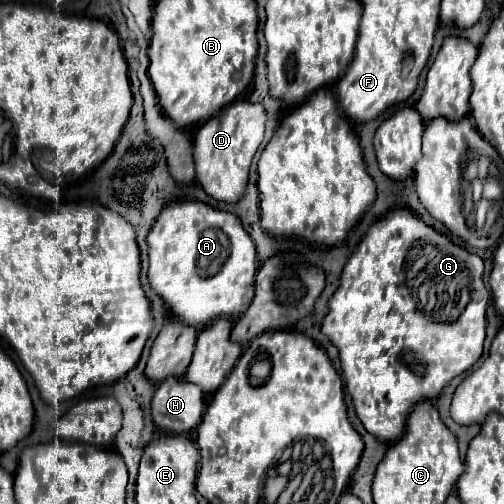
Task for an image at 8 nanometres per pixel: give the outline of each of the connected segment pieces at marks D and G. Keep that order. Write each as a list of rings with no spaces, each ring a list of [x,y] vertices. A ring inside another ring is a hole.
[[[235,101],[219,115],[205,121],[193,139],[195,179],[207,195],[223,203],[237,203],[245,195],[249,167],[265,133],[265,109],[259,103]]]
[[[397,209],[397,211],[389,211],[385,213],[371,229],[369,233],[363,237],[363,241],[357,245],[357,249],[351,253],[343,275],[341,275],[341,283],[337,287],[337,291],[333,293],[331,301],[329,301],[329,313],[323,319],[323,333],[333,341],[333,345],[339,349],[339,359],[341,359],[341,375],[345,379],[345,387],[353,399],[357,417],[361,419],[363,427],[369,429],[369,433],[373,433],[379,441],[389,441],[395,443],[397,437],[401,437],[401,433],[405,433],[405,421],[409,417],[409,413],[413,411],[413,405],[417,405],[417,401],[425,401],[425,399],[437,399],[443,391],[443,387],[457,375],[465,373],[467,369],[471,369],[477,359],[483,353],[483,341],[485,341],[485,307],[489,301],[489,293],[483,285],[483,261],[477,255],[467,253],[465,249],[461,249],[459,245],[451,243],[445,235],[437,233],[433,227],[425,225],[419,217],[415,217],[415,213],[411,213],[409,209]]]

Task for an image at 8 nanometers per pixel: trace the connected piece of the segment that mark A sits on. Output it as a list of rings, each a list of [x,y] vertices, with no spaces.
[[[197,201],[169,203],[159,213],[153,229],[149,231],[147,243],[149,243],[149,269],[147,269],[149,285],[163,299],[169,313],[183,321],[185,325],[205,329],[205,325],[211,325],[219,317],[239,319],[251,305],[255,275],[259,267],[255,257],[255,243],[251,241],[241,221],[233,213],[223,213]]]

